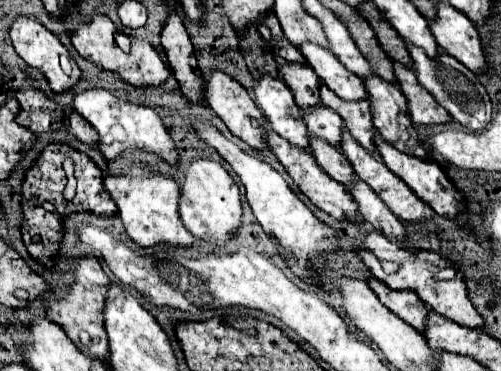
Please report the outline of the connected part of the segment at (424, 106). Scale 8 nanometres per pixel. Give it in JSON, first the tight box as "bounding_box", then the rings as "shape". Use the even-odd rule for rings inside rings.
{"bounding_box":[394,62,452,124],"shape":[[[394,62],[394,74],[402,94],[408,100],[408,112],[414,124],[444,124],[452,120],[450,114],[436,102],[436,98],[418,84],[416,74],[410,68]]]}

